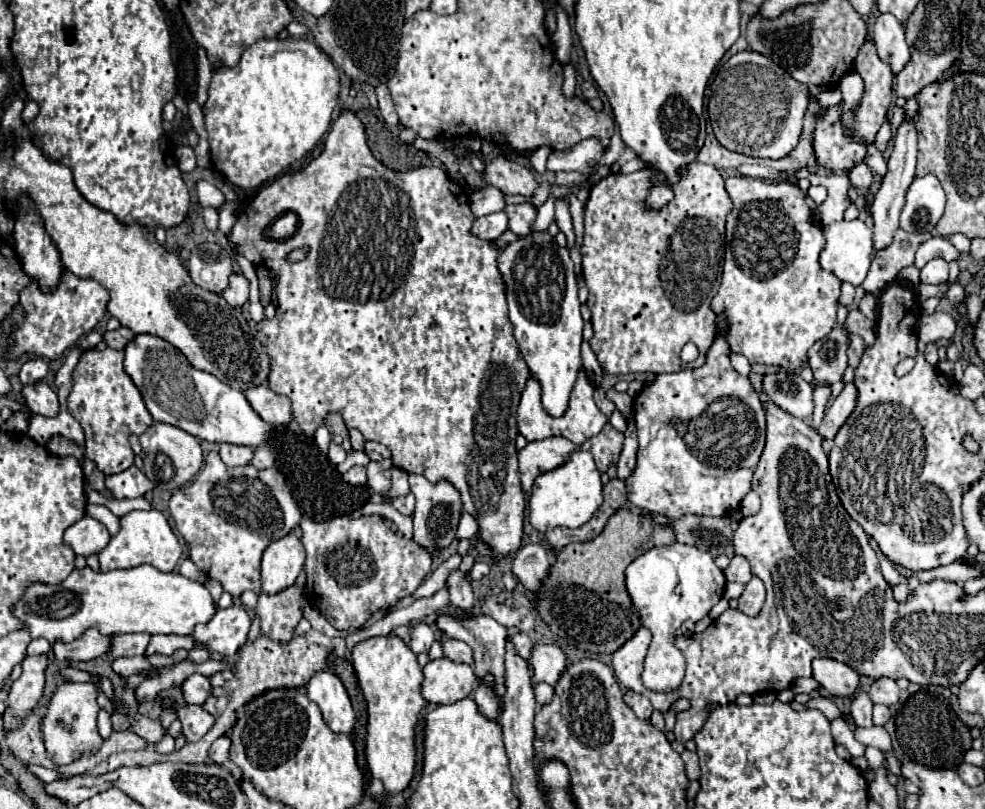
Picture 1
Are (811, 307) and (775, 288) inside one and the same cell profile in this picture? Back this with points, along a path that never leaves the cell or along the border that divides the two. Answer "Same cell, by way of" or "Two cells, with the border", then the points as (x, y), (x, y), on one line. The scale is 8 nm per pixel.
Same cell, by way of (791, 316)

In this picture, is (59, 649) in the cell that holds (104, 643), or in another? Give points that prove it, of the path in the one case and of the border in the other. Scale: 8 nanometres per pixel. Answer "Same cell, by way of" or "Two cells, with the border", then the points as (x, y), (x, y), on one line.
Same cell, by way of (82, 652)

